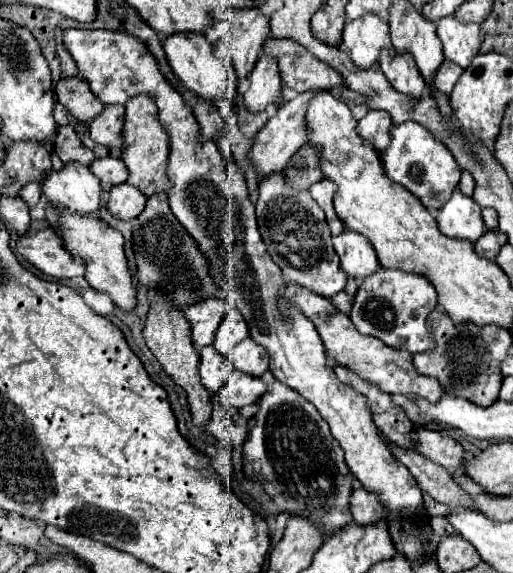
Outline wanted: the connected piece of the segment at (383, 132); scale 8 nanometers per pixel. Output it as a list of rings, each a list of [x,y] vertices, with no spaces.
[[[367,110],[367,114],[357,122],[357,132],[369,140],[377,150],[385,150],[391,142],[391,118],[383,110]]]

